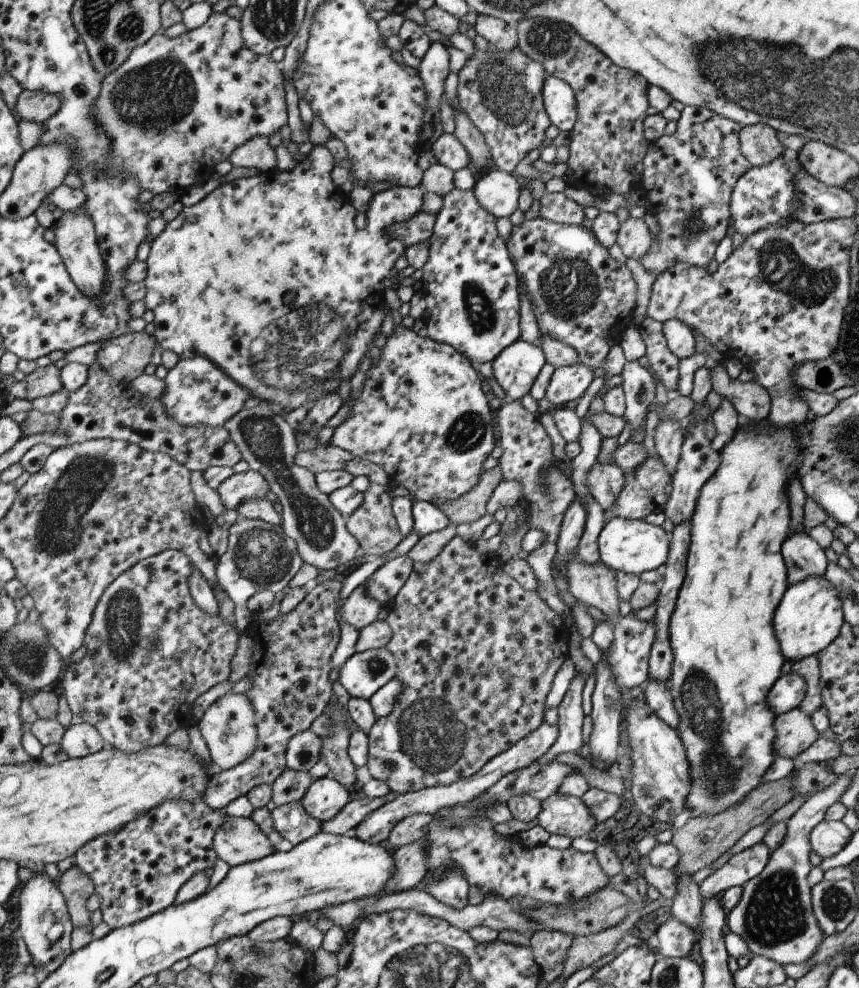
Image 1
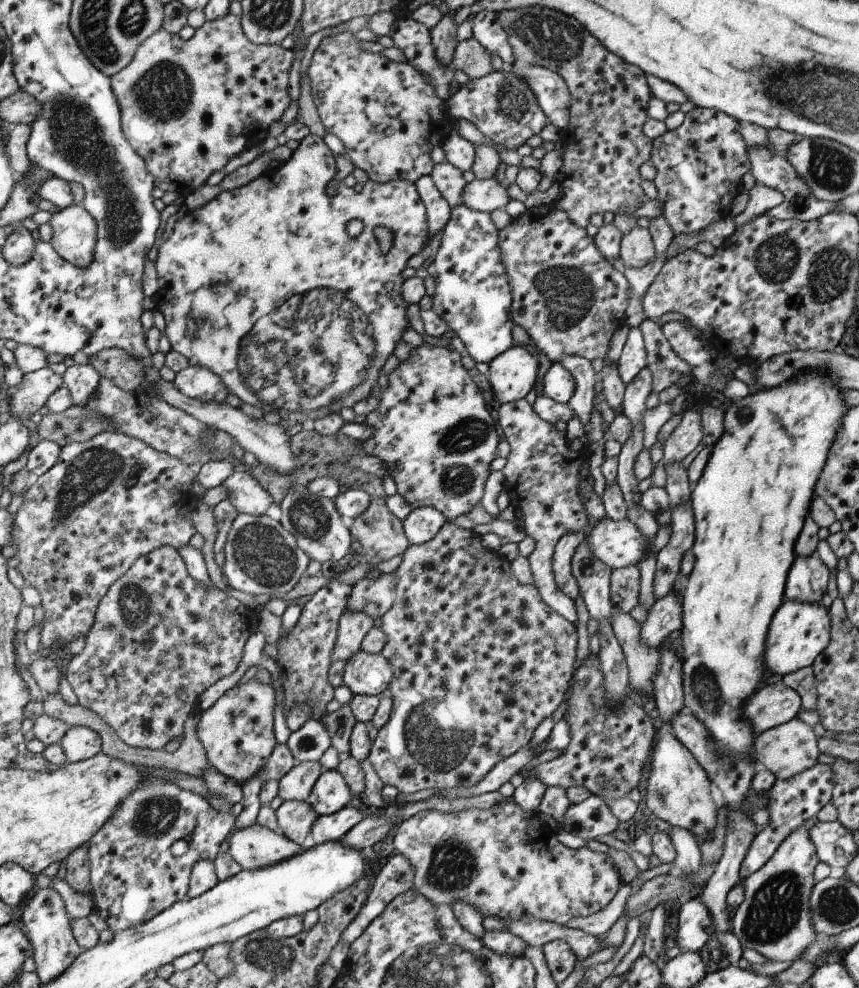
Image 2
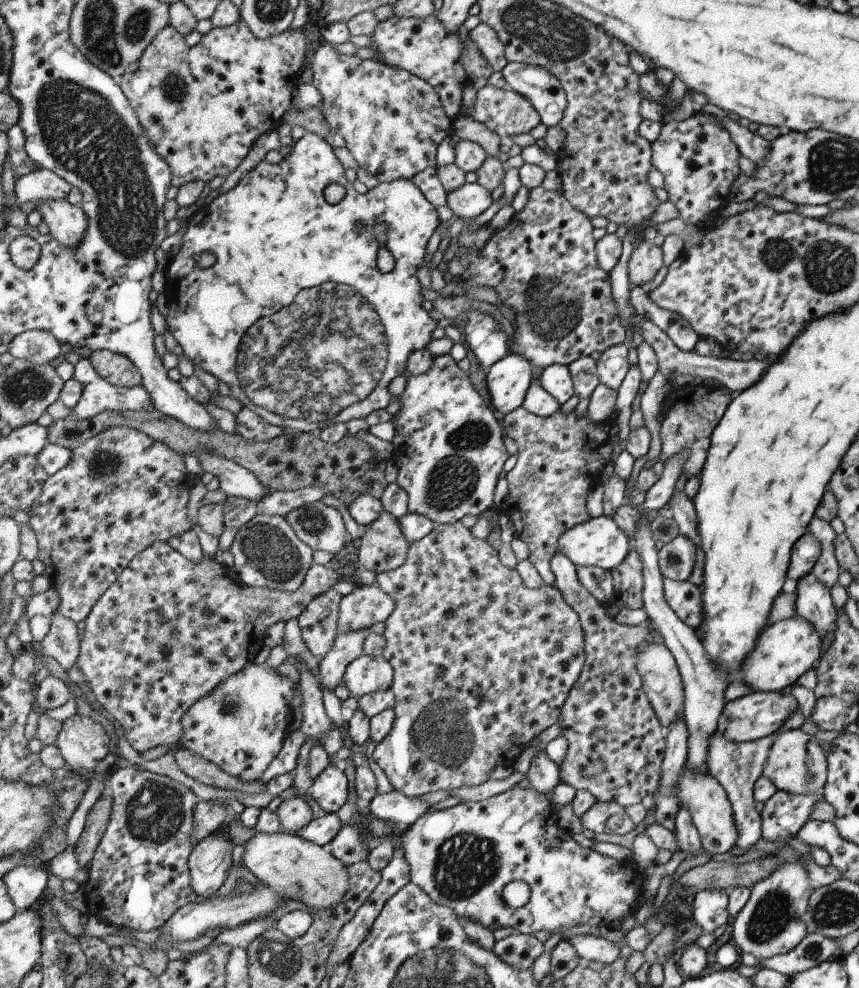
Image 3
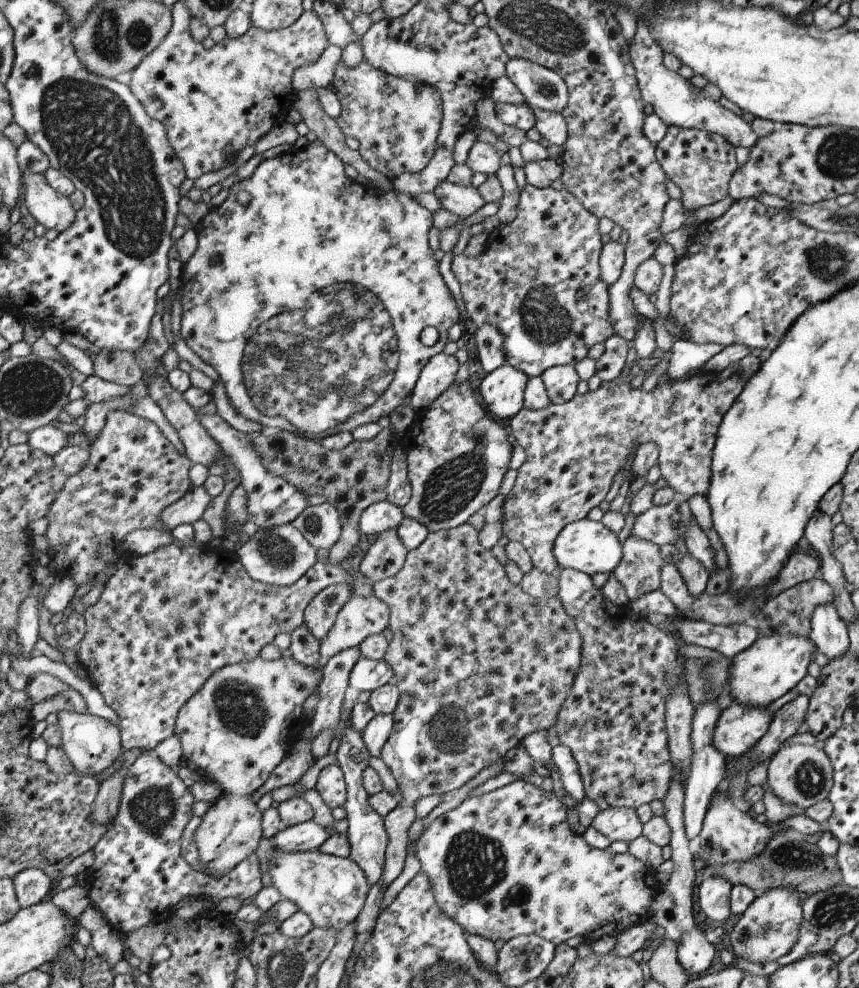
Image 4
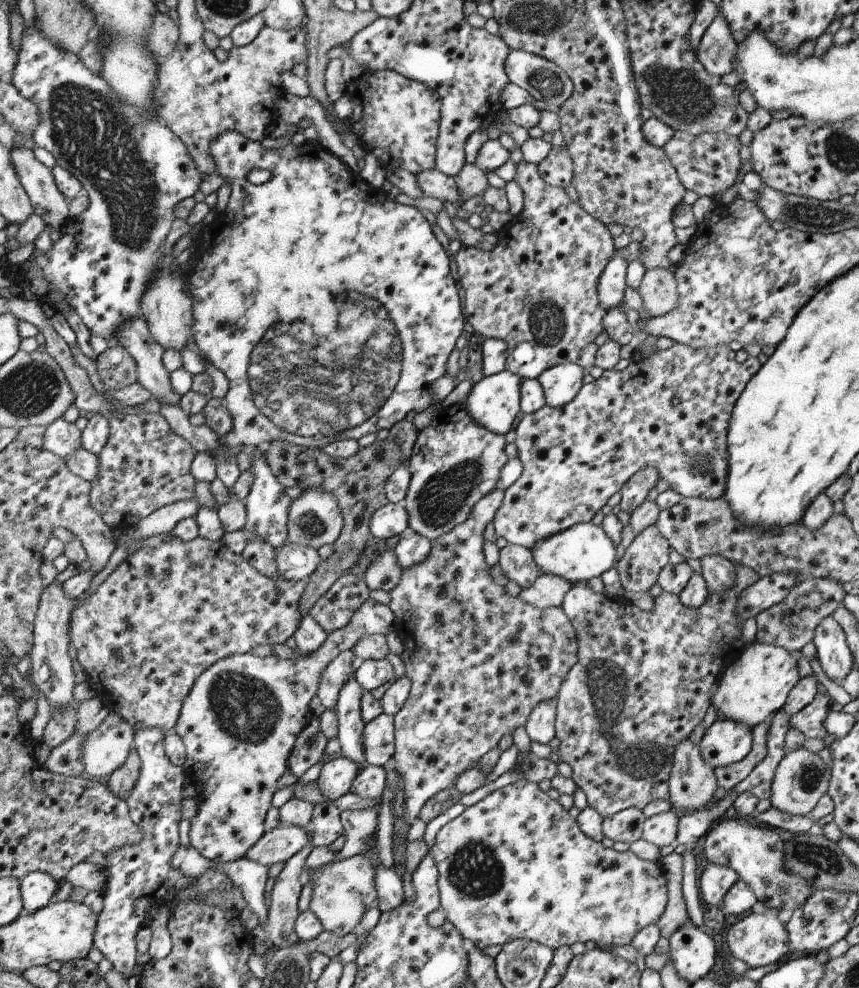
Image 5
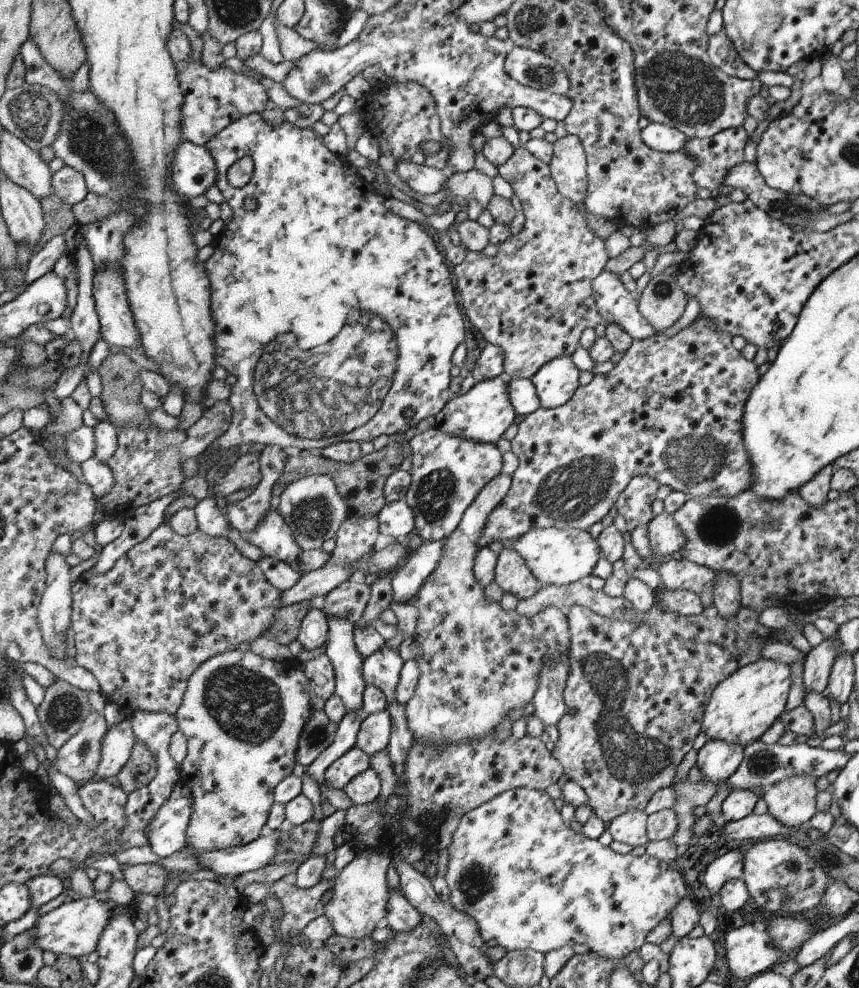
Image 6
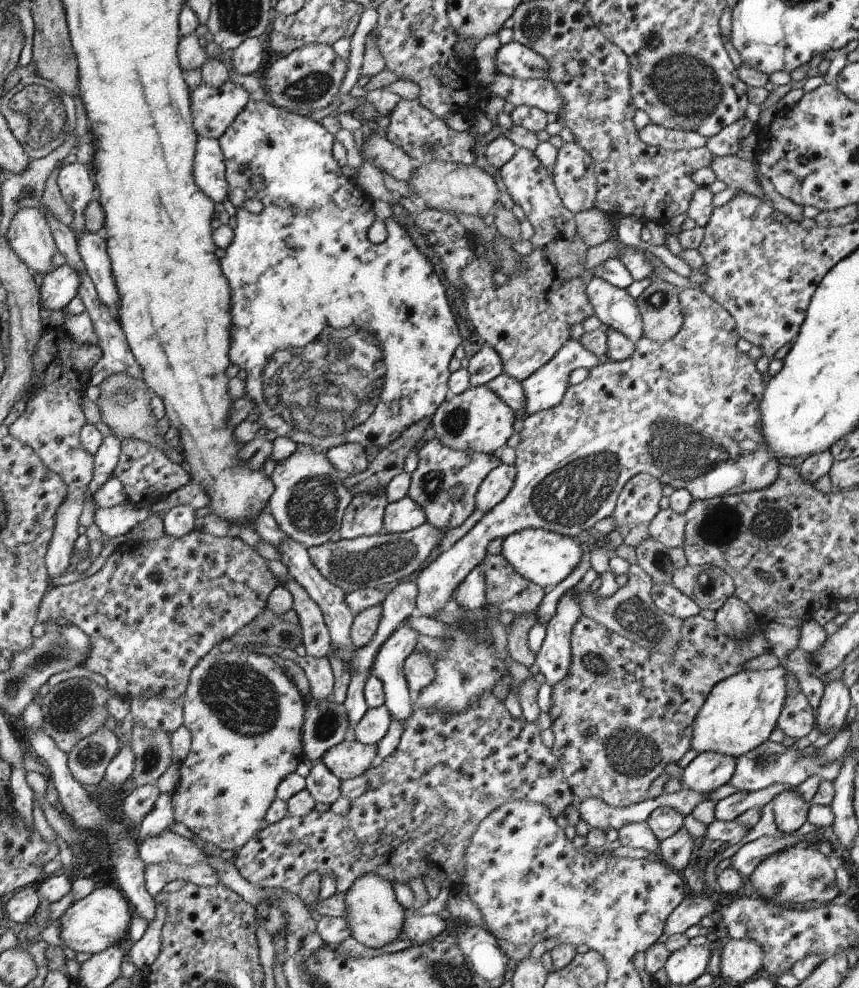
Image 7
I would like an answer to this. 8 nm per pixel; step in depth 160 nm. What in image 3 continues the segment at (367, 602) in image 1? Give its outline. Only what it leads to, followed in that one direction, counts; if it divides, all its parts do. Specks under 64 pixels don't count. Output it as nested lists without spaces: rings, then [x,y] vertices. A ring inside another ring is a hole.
[[[367,630],[338,633],[332,650],[319,661],[319,680],[326,689],[333,692],[342,682],[346,667],[363,654],[367,634]]]

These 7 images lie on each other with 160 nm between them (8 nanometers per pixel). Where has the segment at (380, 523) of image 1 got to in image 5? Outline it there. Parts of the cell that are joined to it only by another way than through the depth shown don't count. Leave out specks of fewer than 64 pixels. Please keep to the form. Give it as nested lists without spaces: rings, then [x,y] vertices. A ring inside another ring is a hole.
[[[391,545],[386,552],[381,554],[381,560],[372,562],[366,571],[364,580],[369,586],[369,590],[384,590],[390,593],[392,588],[398,586],[402,568],[398,566],[396,554]]]

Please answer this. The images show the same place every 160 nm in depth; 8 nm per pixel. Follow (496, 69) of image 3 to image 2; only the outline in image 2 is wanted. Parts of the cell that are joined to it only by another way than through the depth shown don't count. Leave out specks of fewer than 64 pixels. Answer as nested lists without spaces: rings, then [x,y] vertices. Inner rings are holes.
[[[482,10],[473,18],[473,37],[489,54],[496,54],[507,67],[514,65],[514,52],[508,42],[508,34],[498,22],[497,14]]]

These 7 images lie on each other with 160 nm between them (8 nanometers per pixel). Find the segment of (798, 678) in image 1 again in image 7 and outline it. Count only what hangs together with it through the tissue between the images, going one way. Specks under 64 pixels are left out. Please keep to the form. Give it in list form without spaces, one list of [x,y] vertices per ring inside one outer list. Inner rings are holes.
[[[713,752],[700,753],[681,772],[684,788],[711,793],[734,776],[737,760]]]

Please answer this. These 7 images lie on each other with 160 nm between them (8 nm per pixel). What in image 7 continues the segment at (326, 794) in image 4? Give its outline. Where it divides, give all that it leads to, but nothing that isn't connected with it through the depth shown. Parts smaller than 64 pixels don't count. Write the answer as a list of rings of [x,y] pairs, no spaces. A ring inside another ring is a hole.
[[[350,738],[329,748],[320,758],[341,781],[364,775],[378,758],[377,744],[365,745]]]

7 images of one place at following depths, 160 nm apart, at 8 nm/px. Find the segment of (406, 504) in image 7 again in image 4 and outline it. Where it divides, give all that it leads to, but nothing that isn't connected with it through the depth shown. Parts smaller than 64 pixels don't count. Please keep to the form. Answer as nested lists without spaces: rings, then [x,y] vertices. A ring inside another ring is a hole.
[[[388,500],[380,501],[364,509],[359,520],[359,529],[361,534],[382,535],[400,527],[405,518],[404,508]]]

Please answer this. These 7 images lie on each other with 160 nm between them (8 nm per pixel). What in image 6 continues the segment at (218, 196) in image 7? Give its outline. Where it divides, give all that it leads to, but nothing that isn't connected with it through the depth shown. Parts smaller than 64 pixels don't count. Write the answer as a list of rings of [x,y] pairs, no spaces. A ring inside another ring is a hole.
[[[190,141],[181,142],[177,152],[174,153],[175,162],[173,163],[173,184],[171,187],[182,196],[198,198],[200,194],[208,192],[208,188],[214,186],[216,180],[216,164],[212,155],[208,152],[205,145],[195,145]]]

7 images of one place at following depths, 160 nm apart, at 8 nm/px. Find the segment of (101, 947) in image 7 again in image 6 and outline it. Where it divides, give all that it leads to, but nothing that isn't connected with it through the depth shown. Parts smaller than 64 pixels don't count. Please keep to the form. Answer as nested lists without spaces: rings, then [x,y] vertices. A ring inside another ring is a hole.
[[[80,897],[75,901],[66,901],[59,907],[47,912],[36,923],[35,939],[37,945],[44,951],[48,950],[58,955],[68,955],[79,959],[97,949],[101,936],[110,924],[112,912],[110,906],[96,898]]]

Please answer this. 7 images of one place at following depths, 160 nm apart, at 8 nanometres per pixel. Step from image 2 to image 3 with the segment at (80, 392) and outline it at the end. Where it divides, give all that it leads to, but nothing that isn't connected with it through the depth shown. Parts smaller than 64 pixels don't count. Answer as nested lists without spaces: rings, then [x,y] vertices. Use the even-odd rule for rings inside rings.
[[[80,359],[75,364],[74,379],[78,379],[84,390],[80,400],[72,409],[78,419],[91,419],[104,411],[151,411],[156,409],[151,394],[142,384],[119,387],[104,380],[91,365],[90,359]]]

